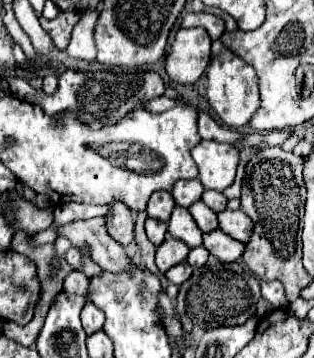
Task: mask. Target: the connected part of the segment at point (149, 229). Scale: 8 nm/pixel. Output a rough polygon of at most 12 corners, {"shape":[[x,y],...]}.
{"shape":[[146,218],[146,236],[154,246],[166,238],[166,222]]}

